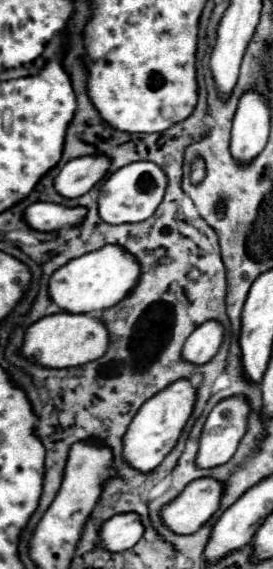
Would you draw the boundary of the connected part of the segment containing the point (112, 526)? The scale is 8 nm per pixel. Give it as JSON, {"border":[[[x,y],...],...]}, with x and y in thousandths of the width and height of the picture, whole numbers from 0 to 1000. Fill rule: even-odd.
{"border":[[[440,902],[396,912],[366,933],[366,954],[381,965],[432,972],[484,965],[527,940],[527,923],[498,902]]]}

